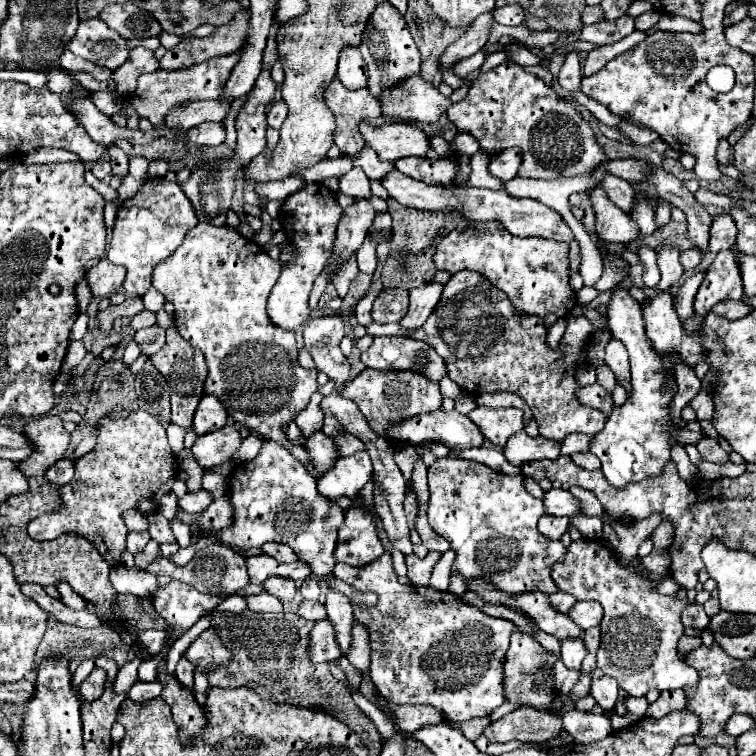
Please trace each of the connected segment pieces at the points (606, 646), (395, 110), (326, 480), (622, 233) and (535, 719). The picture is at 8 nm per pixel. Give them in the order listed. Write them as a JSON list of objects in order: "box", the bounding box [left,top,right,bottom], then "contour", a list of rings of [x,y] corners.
[{"box":[552,540,698,696],"contour":[[[594,540],[572,542],[566,550],[562,562],[552,570],[554,584],[558,590],[572,594],[578,600],[596,600],[604,608],[602,644],[596,654],[596,666],[616,678],[618,686],[628,692],[628,696],[646,696],[648,690],[674,690],[696,684],[698,672],[688,666],[676,650],[684,626],[680,614],[688,600],[676,600],[674,596],[662,596],[652,590],[652,582],[634,576],[626,568],[618,566],[614,552],[594,550]]]},{"box":[382,76,450,124],"contour":[[[412,76],[400,84],[400,88],[386,90],[382,94],[382,116],[416,120],[422,124],[438,122],[438,118],[450,106],[450,98],[442,96],[432,84],[420,76]]]},{"box":[318,452,372,498],"contour":[[[356,452],[340,458],[336,466],[318,478],[318,492],[326,498],[354,498],[372,478],[372,462],[368,452]]]},{"box":[598,188,638,242],"contour":[[[598,188],[600,210],[598,210],[598,236],[606,242],[630,242],[638,238],[638,224],[630,222],[630,216],[624,214],[602,188]]]},{"box":[490,708,564,742],"contour":[[[518,708],[490,724],[496,742],[546,742],[558,738],[564,730],[558,714],[538,712],[534,708]]]}]

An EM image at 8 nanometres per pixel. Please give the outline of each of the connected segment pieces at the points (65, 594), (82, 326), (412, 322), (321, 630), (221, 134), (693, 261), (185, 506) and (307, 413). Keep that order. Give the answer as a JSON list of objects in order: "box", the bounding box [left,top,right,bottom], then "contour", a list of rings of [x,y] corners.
[{"box":[56,582,86,610],"contour":[[[60,582],[60,584],[56,584],[56,590],[58,590],[58,594],[60,594],[60,600],[62,600],[68,608],[72,608],[72,610],[82,610],[82,608],[86,606],[86,602],[82,600],[82,596],[76,594],[70,584]]]},{"box":[70,312,88,340],"contour":[[[80,312],[70,332],[70,340],[81,340],[87,331],[88,315]]]},{"box":[400,282,442,330],"contour":[[[426,282],[410,290],[410,306],[406,316],[400,320],[400,326],[406,330],[420,328],[426,322],[426,318],[432,314],[434,306],[438,304],[440,292],[442,292],[442,284],[436,282]]]},{"box":[310,620,340,662],"contour":[[[320,620],[312,634],[310,634],[310,662],[332,662],[340,658],[340,648],[336,648],[336,630],[332,628],[332,622]]]},{"box":[186,122,226,146],"contour":[[[204,122],[192,128],[186,144],[202,144],[202,146],[218,146],[226,140],[226,128],[222,122]]]},{"box":[680,248,702,270],"contour":[[[690,248],[690,250],[684,250],[682,256],[680,256],[680,262],[686,270],[694,270],[700,266],[702,262],[702,252],[698,248]]]},{"box":[178,490,212,514],"contour":[[[198,490],[198,492],[188,492],[184,498],[178,500],[178,508],[184,510],[184,512],[190,512],[190,514],[196,514],[196,512],[202,512],[210,506],[212,498],[206,490]]]},{"box":[295,395,324,437],"contour":[[[312,395],[308,406],[295,418],[296,424],[305,437],[309,437],[316,430],[322,429],[324,415],[319,406],[322,399],[322,395]]]}]

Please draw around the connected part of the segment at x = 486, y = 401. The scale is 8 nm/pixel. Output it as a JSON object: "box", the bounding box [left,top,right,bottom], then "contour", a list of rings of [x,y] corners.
{"box":[475,392,532,426],"contour":[[[511,392],[483,393],[477,395],[475,400],[478,406],[487,406],[491,408],[512,406],[522,409],[524,412],[525,426],[532,420],[532,412],[529,406],[521,398]]]}

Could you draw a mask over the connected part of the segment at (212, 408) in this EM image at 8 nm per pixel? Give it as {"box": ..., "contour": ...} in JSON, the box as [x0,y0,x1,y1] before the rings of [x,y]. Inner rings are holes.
{"box":[194,396,228,436],"contour":[[[204,396],[196,408],[196,414],[194,414],[194,432],[198,436],[202,434],[208,434],[208,432],[214,432],[214,430],[220,430],[224,428],[228,422],[228,412],[226,408],[220,404],[220,400],[216,400],[216,396]]]}

